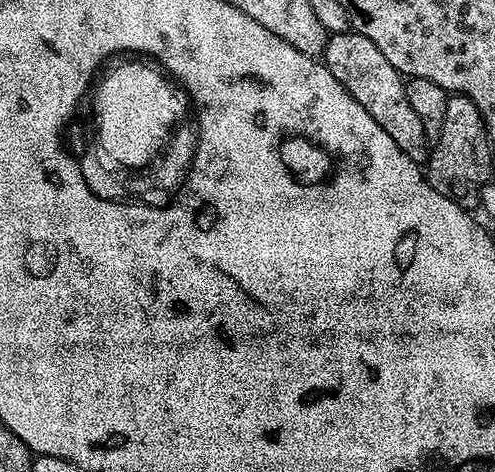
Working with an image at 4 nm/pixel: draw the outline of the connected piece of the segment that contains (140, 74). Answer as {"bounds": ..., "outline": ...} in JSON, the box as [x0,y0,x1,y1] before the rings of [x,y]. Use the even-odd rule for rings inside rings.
{"bounds":[60,45,204,211],"outline":[[[118,45],[114,49],[109,49],[107,53],[101,53],[100,60],[94,61],[92,72],[86,77],[84,91],[77,93],[76,101],[68,111],[67,121],[60,126],[60,152],[62,157],[72,159],[72,167],[76,167],[78,173],[78,185],[84,187],[85,196],[95,204],[108,203],[115,209],[172,211],[172,206],[180,203],[180,195],[184,195],[184,187],[188,187],[188,182],[191,181],[192,174],[198,166],[200,160],[198,143],[204,143],[204,123],[198,121],[196,95],[192,95],[186,77],[181,77],[178,69],[173,69],[170,61],[162,58],[162,53],[153,53],[138,45]]]}

